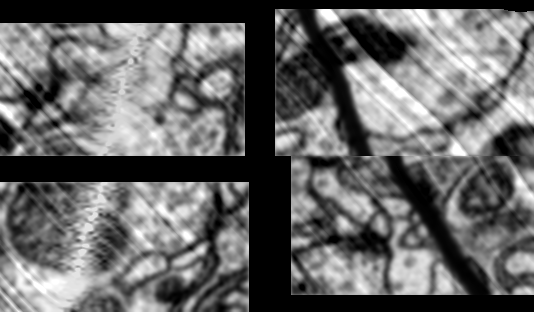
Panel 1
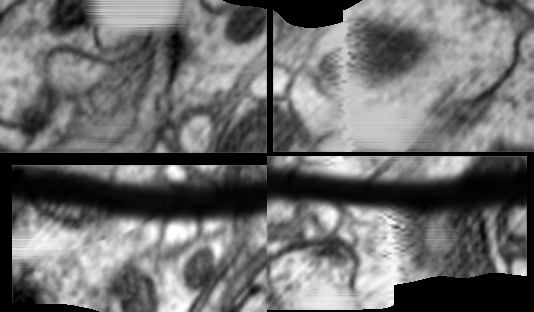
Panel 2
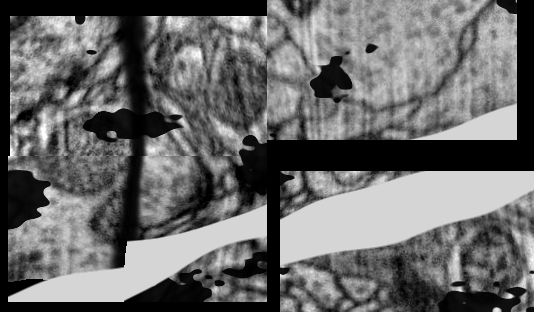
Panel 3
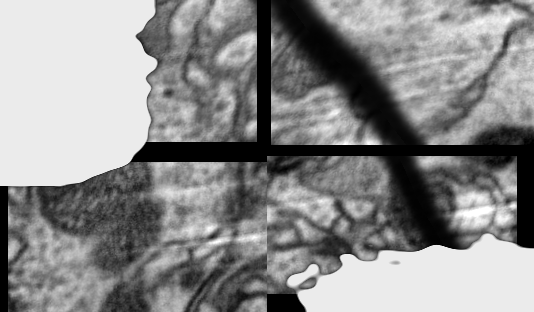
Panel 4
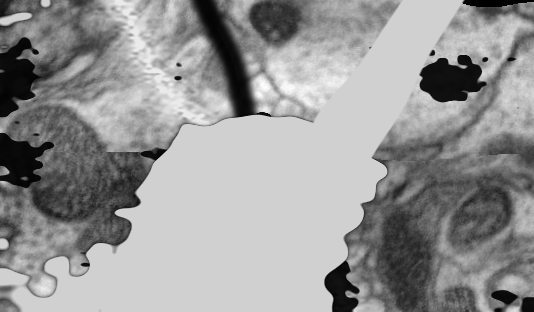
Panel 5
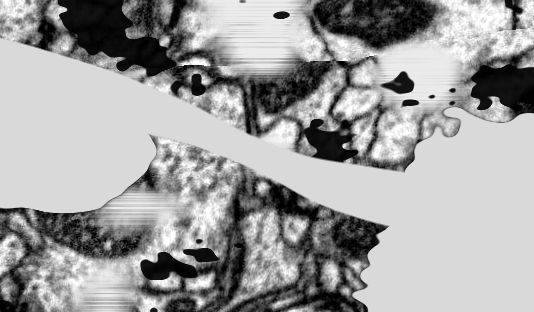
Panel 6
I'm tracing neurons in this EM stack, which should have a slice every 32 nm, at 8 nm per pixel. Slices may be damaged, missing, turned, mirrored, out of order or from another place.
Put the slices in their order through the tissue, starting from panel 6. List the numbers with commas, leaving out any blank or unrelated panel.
6, 2, 1, 4, 5, 3

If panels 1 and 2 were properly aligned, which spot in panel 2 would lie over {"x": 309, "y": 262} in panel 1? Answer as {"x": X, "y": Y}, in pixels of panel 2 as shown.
{"x": 277, "y": 272}

